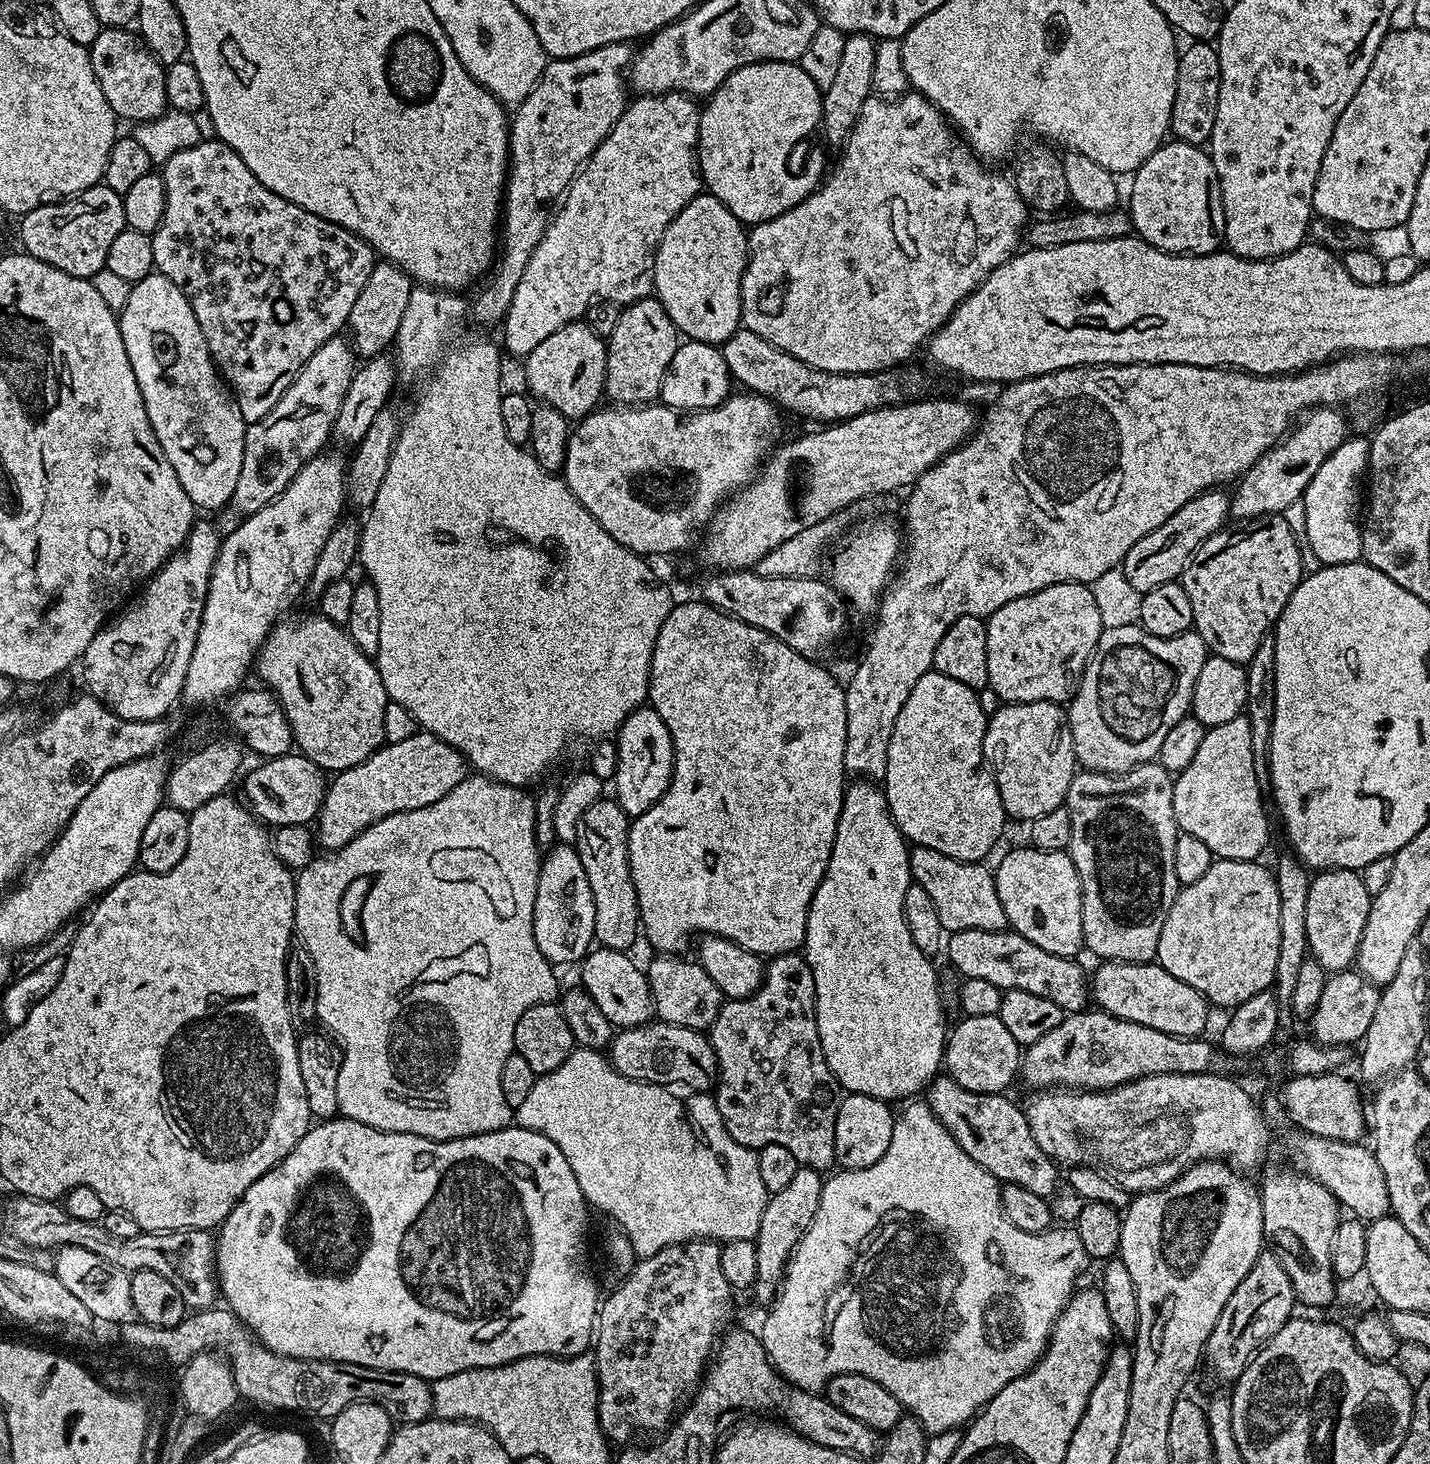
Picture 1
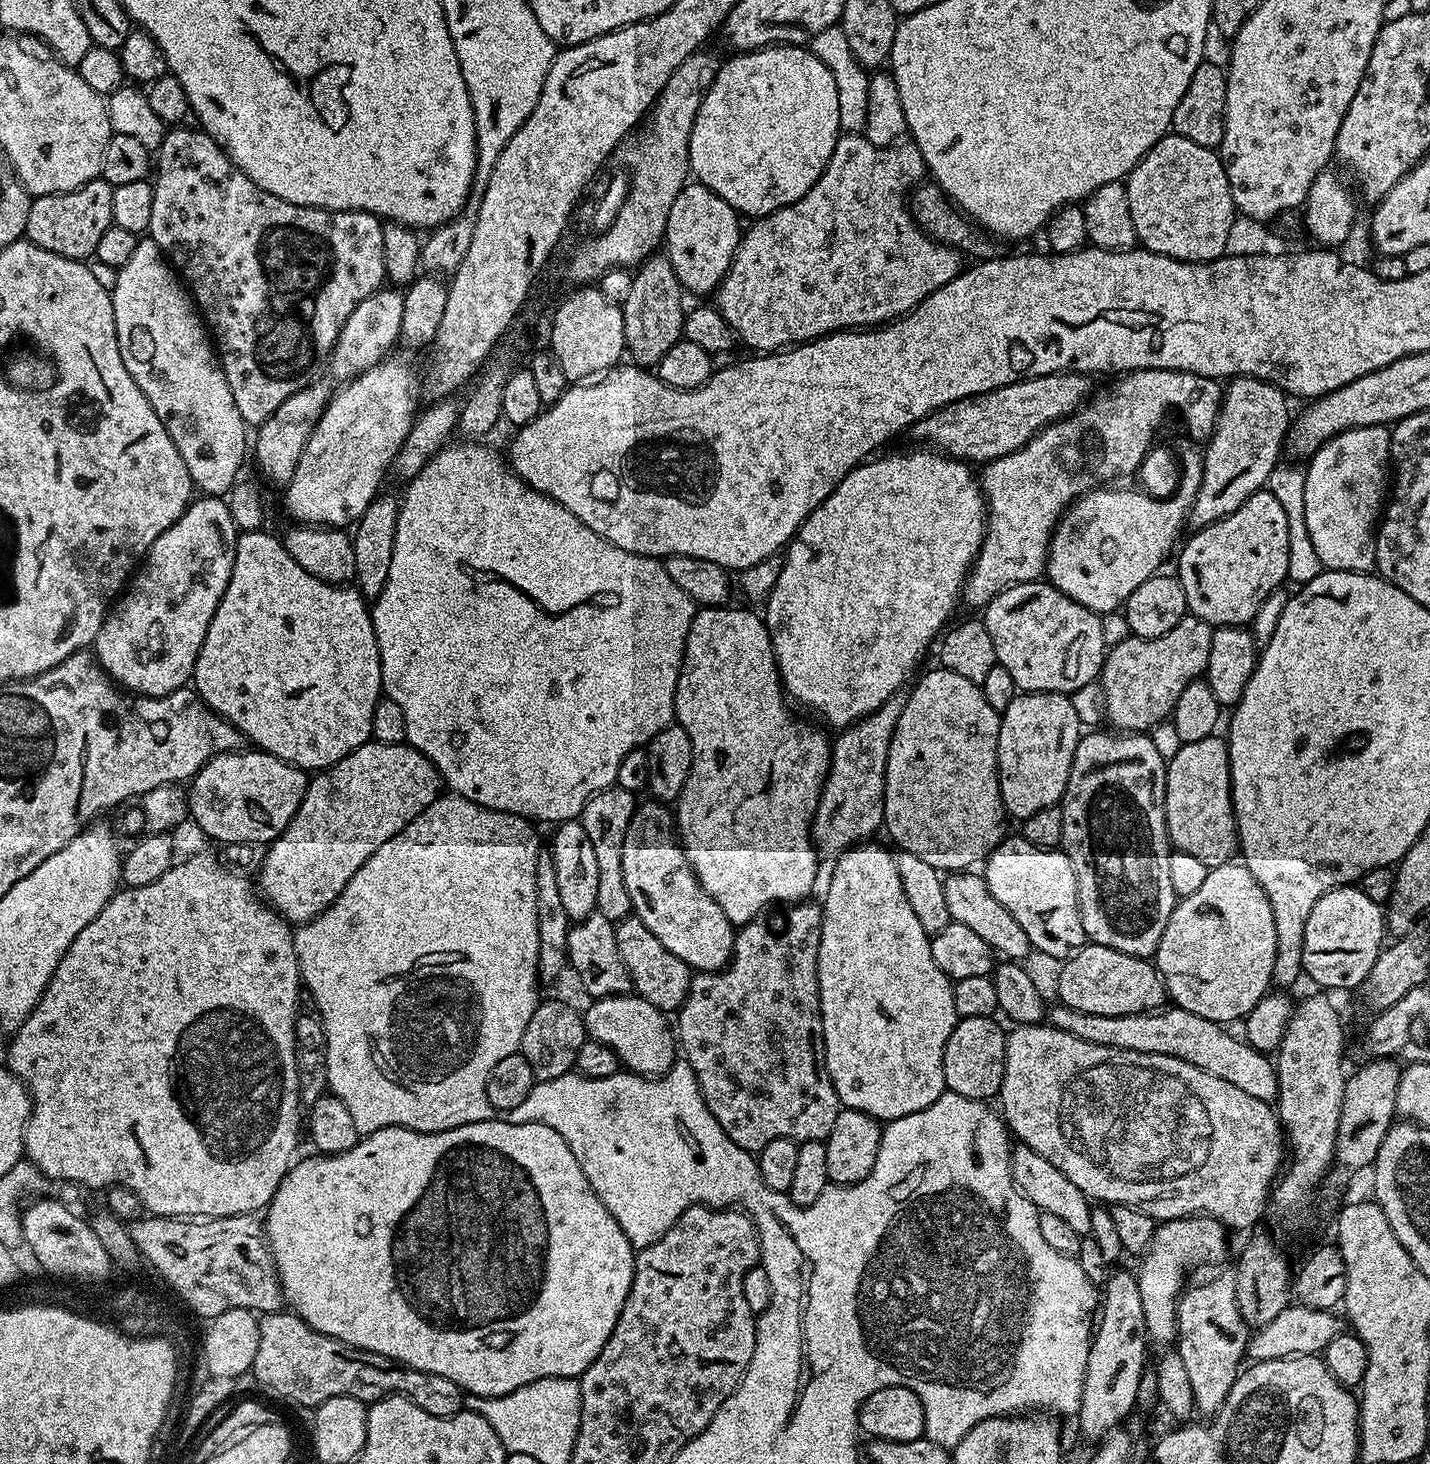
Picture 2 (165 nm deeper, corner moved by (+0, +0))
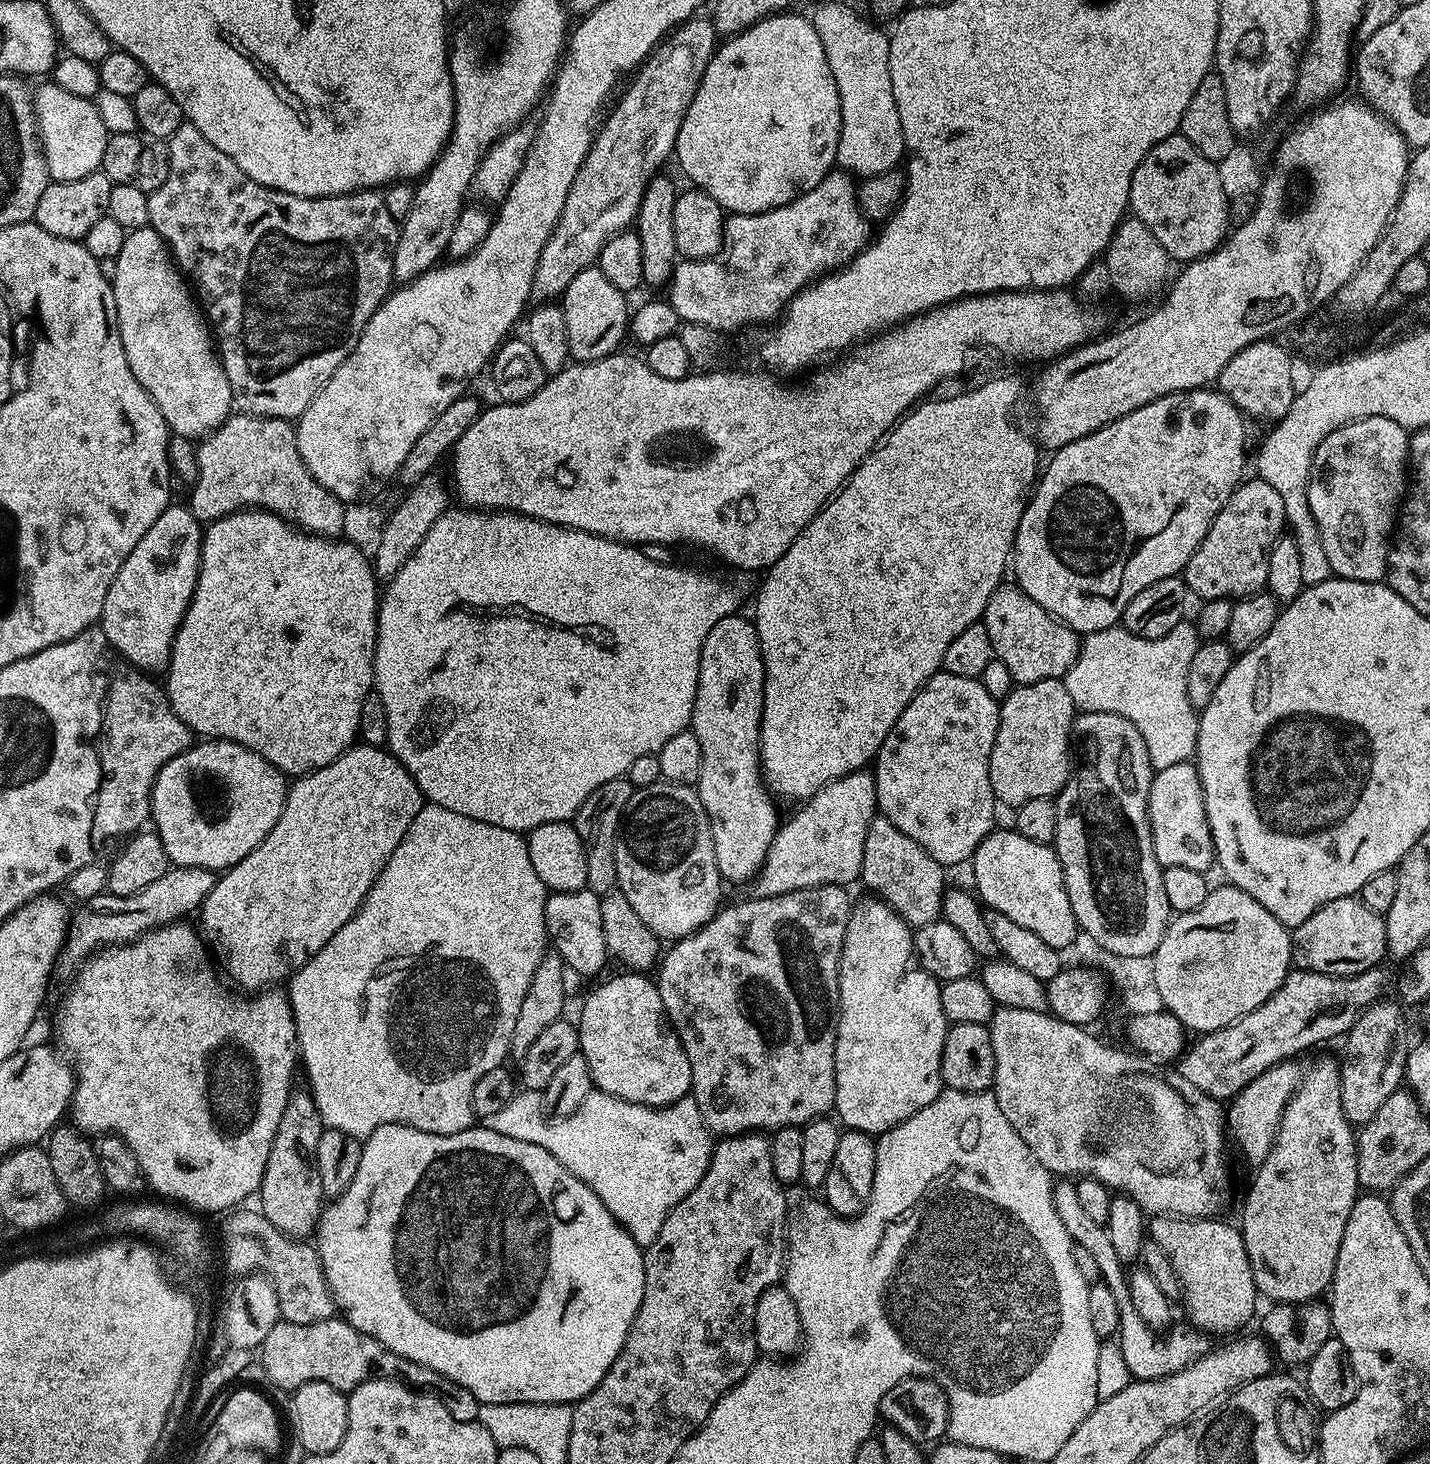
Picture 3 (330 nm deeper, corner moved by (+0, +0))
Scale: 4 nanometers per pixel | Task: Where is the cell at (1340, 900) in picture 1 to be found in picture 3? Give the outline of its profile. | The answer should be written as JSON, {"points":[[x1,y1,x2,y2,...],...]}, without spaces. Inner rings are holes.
{"points":[[1356,896,1326,902,1291,933,1292,959,1297,969,1327,976,1357,976,1377,967,1388,951,1384,917,1374,914]]}

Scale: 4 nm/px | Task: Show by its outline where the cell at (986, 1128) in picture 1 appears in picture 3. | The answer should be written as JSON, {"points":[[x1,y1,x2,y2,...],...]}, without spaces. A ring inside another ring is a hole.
{"points":[[1070,1180,1059,1181,1053,1187,1052,1197,1055,1210,1057,1210,1062,1224,1066,1227,1067,1233,1073,1238,1073,1243,1094,1256,1101,1281,1110,1290,1118,1304,1118,1314,1120,1315,1118,1339,1122,1346,1122,1358,1126,1358,1126,1366,1132,1377,1138,1380,1161,1380,1163,1376,1173,1376,1175,1372,1190,1366,1200,1356,1206,1355,1210,1350,1207,1335,1197,1334,1188,1326,1183,1326,1184,1328,1173,1327,1167,1333,1169,1336,1165,1340,1159,1340,1156,1337,1159,1335,1140,1317,1138,1310,1134,1310,1134,1302,1131,1301,1127,1282,1128,1276,1126,1270,1123,1270,1125,1267,1118,1258,1117,1251,1111,1245,1108,1229,1087,1217,1082,1206,1079,1205,1075,1183]]}

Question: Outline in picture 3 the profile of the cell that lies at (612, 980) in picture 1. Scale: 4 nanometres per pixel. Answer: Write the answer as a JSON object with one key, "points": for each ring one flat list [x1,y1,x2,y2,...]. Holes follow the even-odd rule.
{"points":[[587,886,579,892,552,892,544,904,544,920,548,923,548,935,554,945,555,955,564,959,565,965,572,968,580,976,588,976,596,972,604,964,604,959,610,956,606,946,606,934,602,934,602,910,600,909,600,896,592,892]]}

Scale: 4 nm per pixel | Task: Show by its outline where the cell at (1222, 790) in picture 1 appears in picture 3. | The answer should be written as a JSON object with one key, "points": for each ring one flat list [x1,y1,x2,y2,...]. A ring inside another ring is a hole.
{"points":[[1195,763,1159,769,1152,777,1148,791,1148,829,1152,835,1154,854,1164,867,1187,866,1202,873,1213,867,1216,851,1212,845,1210,826,1204,809,1204,795]]}

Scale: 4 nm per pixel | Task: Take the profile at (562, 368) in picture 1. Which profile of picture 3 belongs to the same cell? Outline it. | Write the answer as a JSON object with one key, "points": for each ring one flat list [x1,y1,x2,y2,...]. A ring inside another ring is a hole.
{"points":[[600,267,583,268,578,274,574,274,574,282,570,282,570,286,566,286,562,295,562,307,566,314,568,355,573,361,601,360,613,355,619,349,616,347,623,342,624,336,626,340,630,332,630,307,628,308,628,304,624,300,627,300,625,293,620,292,618,286,614,286,614,282,610,282,610,278,606,278,606,274,602,274]]}

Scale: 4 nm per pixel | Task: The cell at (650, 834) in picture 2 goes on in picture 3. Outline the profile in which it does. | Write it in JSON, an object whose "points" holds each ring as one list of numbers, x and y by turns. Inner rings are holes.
{"points":[[661,782,659,784,651,784,645,788,637,788,633,791,630,802,624,804,624,815,620,821,620,831,616,837,616,883,618,891,626,898,626,902,630,902,630,906,634,906,634,914,638,914,638,918,642,918,642,922,652,931,652,935,661,941,675,942,682,939,683,936,689,936,691,932,697,932,704,924,712,921,712,917,716,915,722,902,720,901,722,877,720,875,720,867,716,865,714,824,713,821,708,819,706,810,700,801,699,791,695,787,687,784]]}

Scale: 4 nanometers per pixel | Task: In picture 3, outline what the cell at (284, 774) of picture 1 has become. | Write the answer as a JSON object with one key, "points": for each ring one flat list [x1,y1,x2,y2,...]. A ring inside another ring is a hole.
{"points":[[208,738,193,743,187,752,178,754,162,766,152,783,150,820,160,837,169,861,177,868,206,868,209,872,233,868,246,854,255,850,274,830,284,809,289,785,285,773,276,769,254,750,232,740]]}

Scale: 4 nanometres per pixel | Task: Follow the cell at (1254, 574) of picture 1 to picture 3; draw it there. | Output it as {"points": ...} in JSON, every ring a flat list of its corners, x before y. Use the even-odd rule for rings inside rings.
{"points":[[1248,478,1237,484,1183,570,1182,579,1189,593,1207,602,1243,598,1261,591,1267,582,1267,562,1272,547,1285,528,1282,498,1270,482]]}

